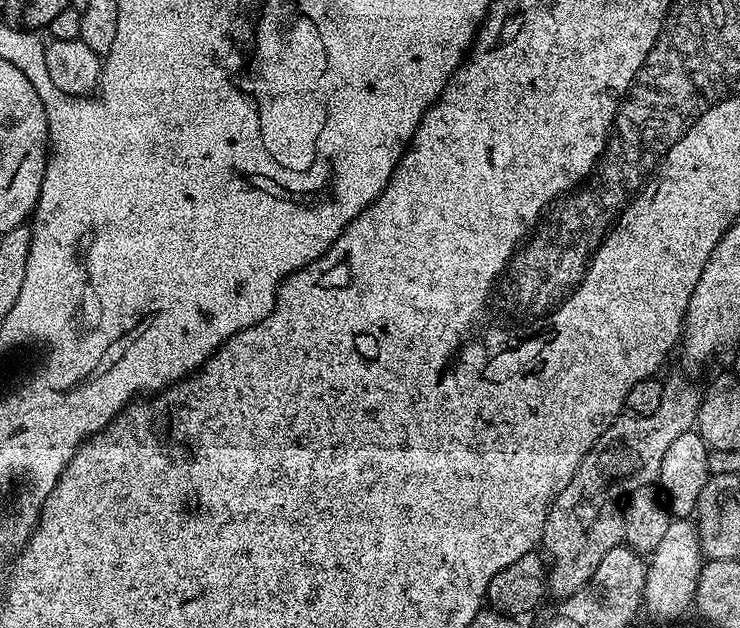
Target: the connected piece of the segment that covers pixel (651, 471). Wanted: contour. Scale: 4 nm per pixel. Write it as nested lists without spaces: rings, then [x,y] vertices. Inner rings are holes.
[[[684,380],[663,381],[662,403],[643,422],[618,418],[582,458],[566,490],[558,494],[548,512],[542,548],[550,561],[548,592],[556,598],[573,596],[590,582],[598,562],[624,544],[624,505],[634,490],[655,485],[666,449],[681,434],[693,431],[701,393]],[[636,423],[636,424],[631,424]],[[552,559],[552,560],[551,560]]]

